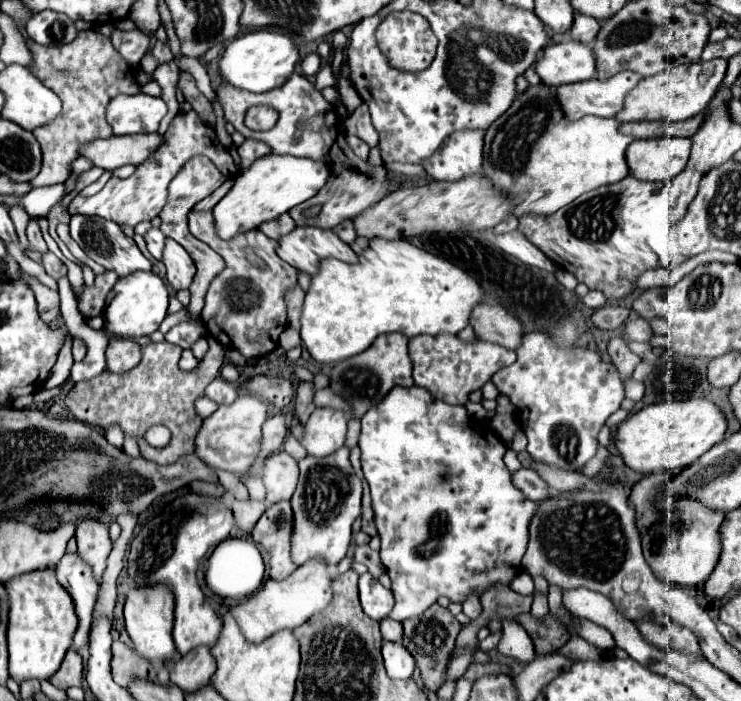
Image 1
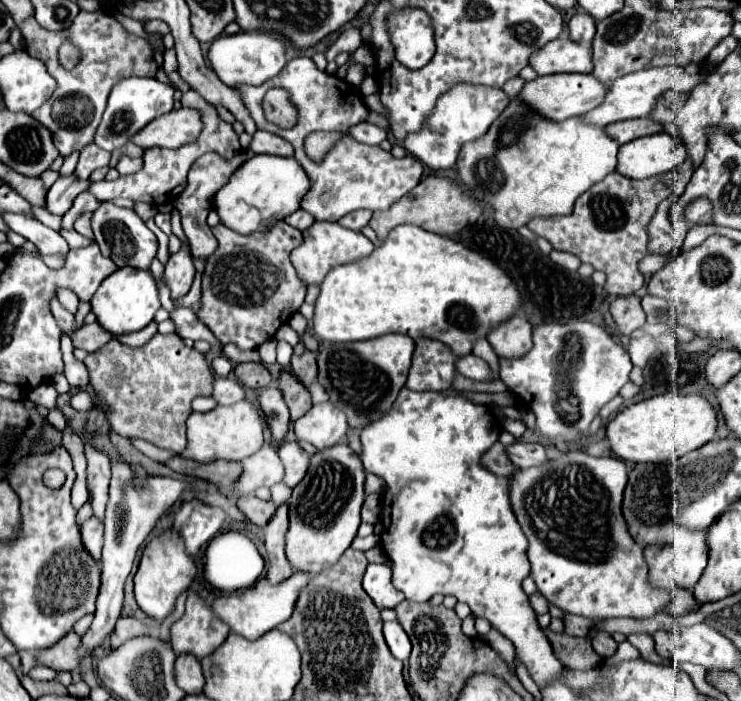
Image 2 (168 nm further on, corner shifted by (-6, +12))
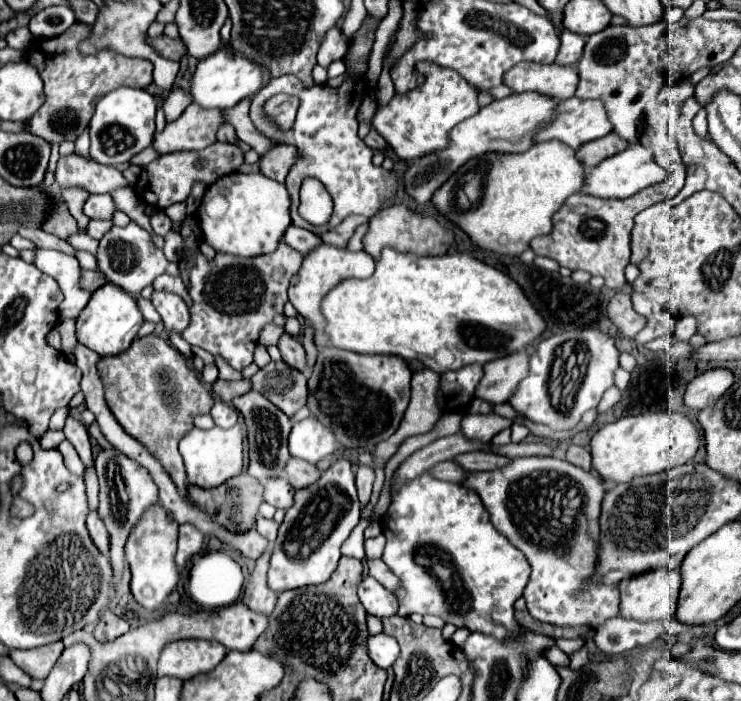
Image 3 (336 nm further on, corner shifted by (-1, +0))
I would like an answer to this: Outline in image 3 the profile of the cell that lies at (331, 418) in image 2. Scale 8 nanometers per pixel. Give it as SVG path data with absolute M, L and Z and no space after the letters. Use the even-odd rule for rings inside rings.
M305 418L297 422L289 434L289 452L295 458L303 458L311 464L323 460L337 450L337 440L331 428L319 420Z

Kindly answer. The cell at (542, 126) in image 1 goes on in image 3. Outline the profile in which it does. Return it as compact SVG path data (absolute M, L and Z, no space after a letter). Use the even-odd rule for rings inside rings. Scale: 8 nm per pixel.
M549 140L533 144L527 152L521 154L499 154L487 152L477 158L467 160L435 194L433 204L437 210L463 228L471 240L485 250L499 254L519 256L535 236L545 236L553 230L553 216L565 204L571 194L583 190L587 178L587 166L577 158L577 150L563 144L561 140Z

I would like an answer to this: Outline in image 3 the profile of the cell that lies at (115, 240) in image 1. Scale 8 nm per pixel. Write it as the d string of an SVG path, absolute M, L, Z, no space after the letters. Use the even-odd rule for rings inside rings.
M129 222L127 226L113 226L101 240L99 240L99 250L97 250L97 264L101 272L107 276L107 280L115 286L125 288L133 296L139 296L141 290L151 284L157 276L161 274L171 274L171 276L181 276L179 264L169 262L165 254L153 244L151 236L147 230L137 226L135 222Z

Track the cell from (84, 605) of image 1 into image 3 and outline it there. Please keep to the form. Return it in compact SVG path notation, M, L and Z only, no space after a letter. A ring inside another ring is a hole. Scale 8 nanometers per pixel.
M91 512L91 514L87 516L87 530L89 530L89 536L91 536L93 544L99 548L99 552L107 554L109 536L107 536L107 530L103 528L103 522L99 520L97 512Z

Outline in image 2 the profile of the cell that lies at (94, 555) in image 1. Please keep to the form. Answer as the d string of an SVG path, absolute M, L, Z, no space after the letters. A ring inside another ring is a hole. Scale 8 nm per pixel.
M90 442L84 444L88 460L88 492L92 496L94 516L104 520L104 506L108 500L108 482L110 482L110 458L94 448Z

